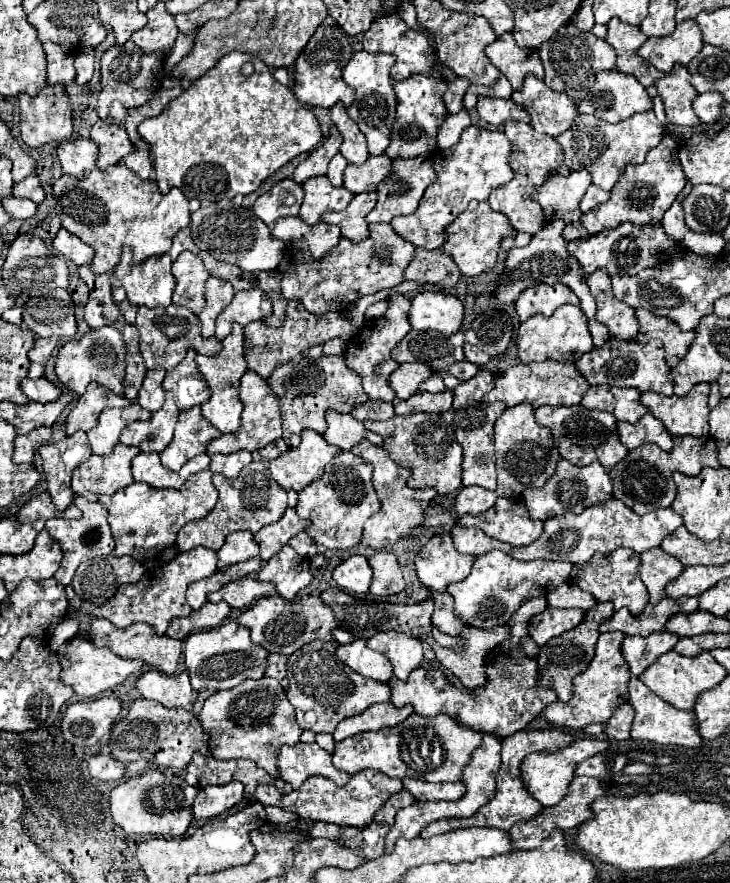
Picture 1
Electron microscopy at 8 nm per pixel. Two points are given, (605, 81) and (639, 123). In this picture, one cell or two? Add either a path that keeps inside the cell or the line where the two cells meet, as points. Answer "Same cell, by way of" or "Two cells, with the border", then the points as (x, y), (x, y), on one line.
Two cells, with the border (579, 115), (592, 115), (610, 124), (617, 124), (631, 118), (635, 113), (653, 109)

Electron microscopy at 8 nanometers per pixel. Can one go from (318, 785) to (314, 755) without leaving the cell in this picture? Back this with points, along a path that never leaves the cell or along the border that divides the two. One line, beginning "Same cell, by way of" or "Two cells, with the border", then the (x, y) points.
Two cells, with the border (294, 791), (298, 790), (310, 776), (325, 776), (328, 780), (333, 780), (337, 786), (342, 787), (350, 782), (352, 775)

